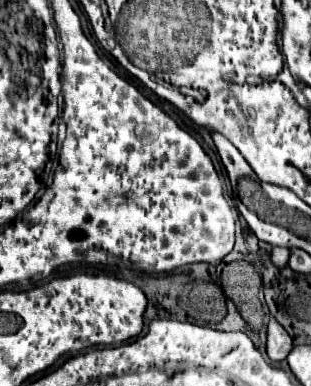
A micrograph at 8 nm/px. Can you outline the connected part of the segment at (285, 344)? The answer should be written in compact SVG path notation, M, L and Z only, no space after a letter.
M271 317L267 323L267 355L271 361L283 361L291 351L293 341L287 331Z

